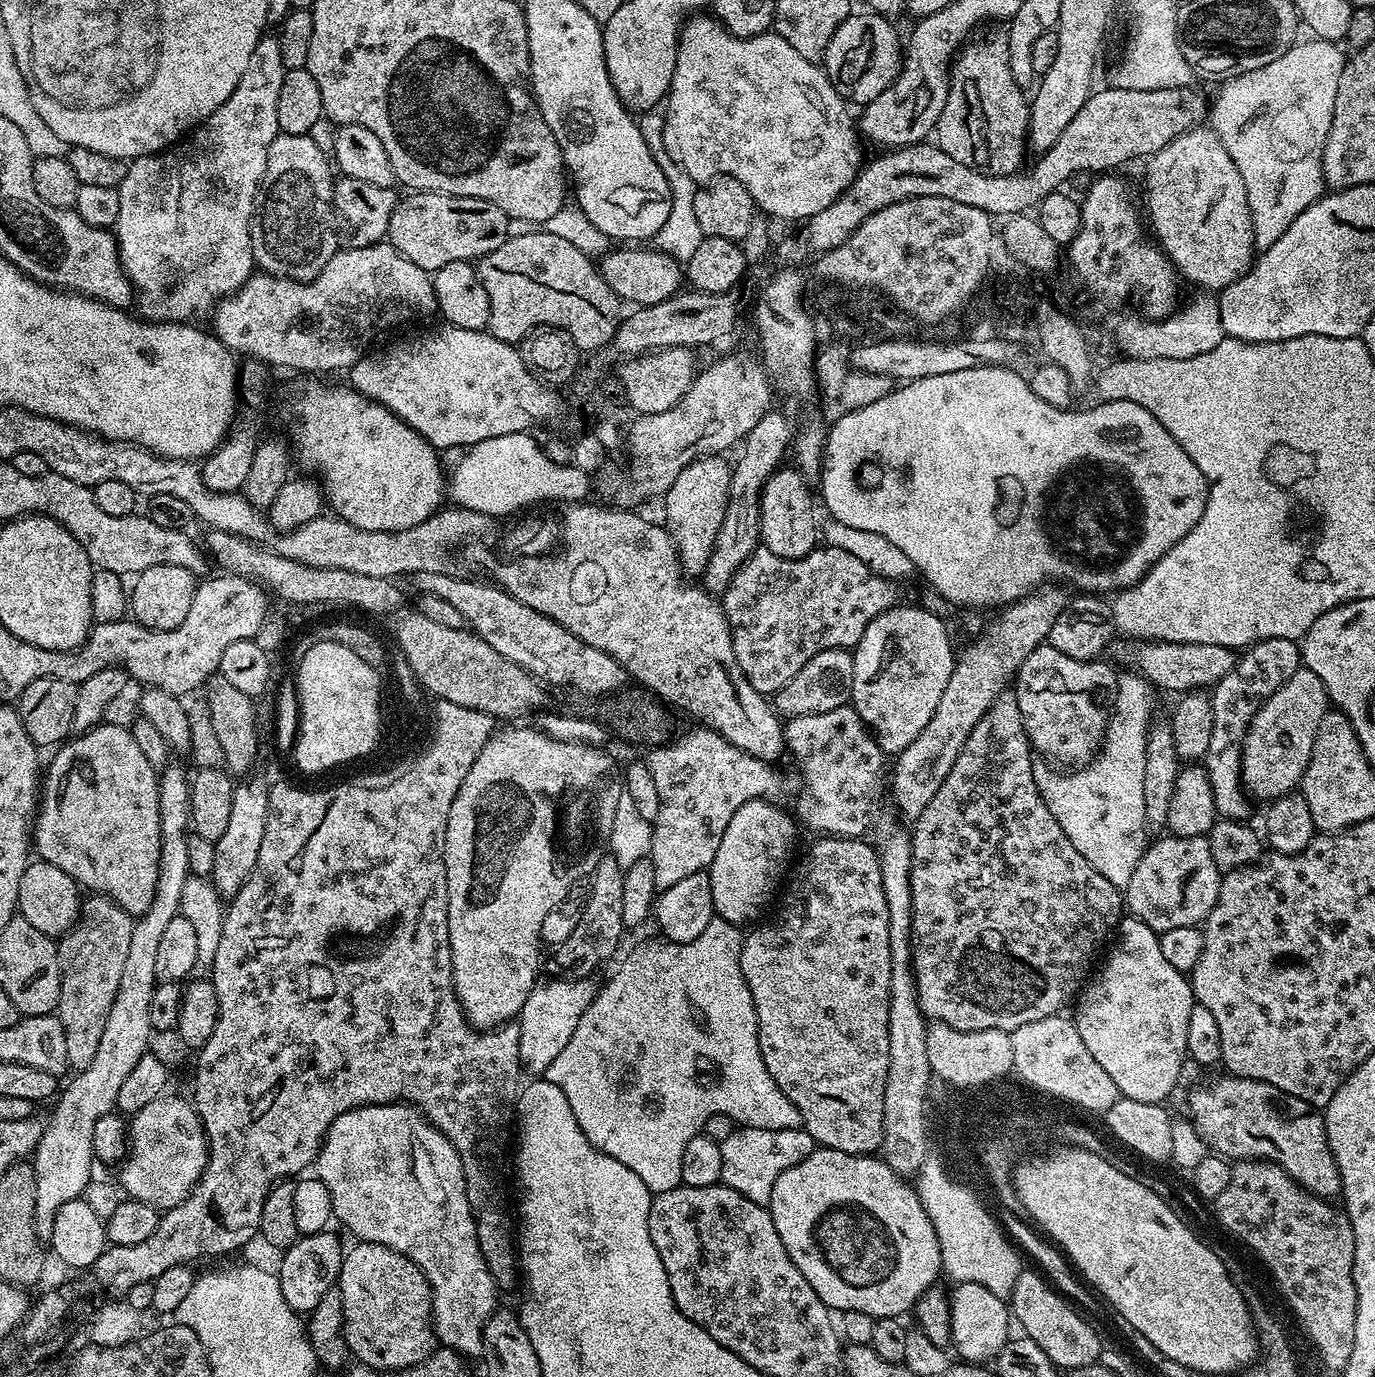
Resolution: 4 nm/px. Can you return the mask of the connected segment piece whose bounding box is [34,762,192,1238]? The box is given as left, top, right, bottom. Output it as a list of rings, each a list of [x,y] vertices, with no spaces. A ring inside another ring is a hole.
[[[172,762],[159,773],[158,779],[160,781],[158,794],[160,857],[154,902],[150,904],[150,910],[135,917],[132,925],[130,954],[126,954],[126,963],[122,965],[122,979],[118,982],[118,994],[114,998],[114,1006],[110,1006],[110,1014],[106,1018],[106,1030],[102,1030],[102,1042],[98,1042],[94,1062],[90,1062],[90,1066],[79,1069],[75,1073],[76,1077],[65,1088],[63,1085],[55,1101],[57,1104],[52,1112],[52,1118],[50,1122],[47,1121],[42,1138],[36,1144],[34,1167],[38,1182],[38,1202],[34,1206],[34,1222],[36,1232],[42,1238],[51,1237],[54,1218],[58,1218],[58,1210],[62,1210],[66,1202],[81,1199],[93,1179],[94,1126],[98,1118],[102,1118],[107,1112],[116,1108],[118,1089],[122,1087],[122,1082],[126,1082],[130,1070],[134,1070],[138,1058],[142,1058],[149,1051],[148,1039],[153,1039],[154,1036],[150,1022],[150,998],[158,983],[156,979],[158,942],[162,942],[162,933],[166,931],[166,926],[170,926],[170,922],[180,915],[182,885],[190,874],[188,838],[192,819],[190,806],[192,786],[189,773],[184,773],[176,762]]]

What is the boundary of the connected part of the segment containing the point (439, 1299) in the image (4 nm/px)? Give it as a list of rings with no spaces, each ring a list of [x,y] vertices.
[[[361,1104],[359,1108],[350,1110],[338,1118],[330,1126],[330,1130],[324,1136],[324,1144],[316,1156],[314,1165],[315,1179],[321,1180],[330,1190],[330,1202],[332,1203],[332,1215],[337,1221],[341,1220],[350,1231],[356,1235],[357,1241],[366,1244],[381,1244],[414,1262],[422,1270],[422,1274],[428,1279],[428,1285],[432,1287],[432,1328],[434,1336],[443,1347],[452,1349],[453,1352],[476,1356],[485,1351],[484,1327],[497,1311],[496,1295],[498,1289],[490,1270],[486,1266],[486,1258],[482,1258],[482,1250],[476,1233],[476,1219],[472,1216],[472,1207],[466,1194],[466,1180],[464,1179],[464,1167],[460,1161],[458,1150],[447,1140],[442,1133],[428,1121],[421,1112],[416,1111],[411,1104]]]

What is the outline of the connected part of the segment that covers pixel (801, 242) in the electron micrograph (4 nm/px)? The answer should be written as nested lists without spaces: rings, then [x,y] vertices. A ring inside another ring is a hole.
[[[1105,86],[1104,89],[1093,91],[1088,100],[1074,114],[1070,126],[1062,130],[1062,135],[1058,137],[1058,142],[1049,152],[1043,153],[1040,160],[1029,172],[1023,171],[1021,174],[1011,176],[987,176],[970,166],[962,166],[962,162],[954,162],[950,154],[946,154],[935,143],[921,142],[919,144],[907,144],[904,148],[885,151],[884,156],[877,160],[867,161],[866,166],[861,167],[859,174],[852,181],[851,186],[840,193],[839,198],[826,210],[814,214],[809,220],[803,221],[801,232],[796,232],[793,236],[788,236],[780,245],[774,248],[774,255],[784,266],[801,266],[811,258],[819,258],[824,253],[834,250],[840,244],[862,226],[862,222],[870,214],[890,206],[894,202],[909,200],[915,196],[937,196],[938,198],[950,198],[954,202],[962,202],[966,206],[974,206],[978,210],[987,212],[993,218],[1007,218],[1017,214],[1024,214],[1031,206],[1039,205],[1041,200],[1053,195],[1057,191],[1059,184],[1064,184],[1075,172],[1092,172],[1091,174],[1104,174],[1109,170],[1116,170],[1119,164],[1128,164],[1131,160],[1143,161],[1151,158],[1162,146],[1166,146],[1174,138],[1178,138],[1183,132],[1189,132],[1191,128],[1201,127],[1209,119],[1210,104],[1196,86],[1185,86],[1183,88],[1163,88],[1162,90],[1122,90]]]

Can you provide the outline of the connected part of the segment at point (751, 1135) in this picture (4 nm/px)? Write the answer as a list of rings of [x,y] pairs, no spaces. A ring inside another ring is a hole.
[[[737,1127],[730,1138],[720,1141],[722,1150],[722,1174],[720,1179],[727,1188],[738,1190],[750,1202],[771,1205],[774,1182],[778,1182],[778,1174],[790,1170],[790,1166],[798,1166],[818,1145],[809,1132],[803,1127],[794,1130],[766,1130],[765,1128]]]

